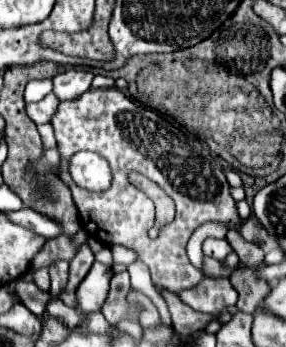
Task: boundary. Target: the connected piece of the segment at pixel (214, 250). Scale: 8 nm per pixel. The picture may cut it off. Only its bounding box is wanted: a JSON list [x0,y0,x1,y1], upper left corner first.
[203,238,233,260]

